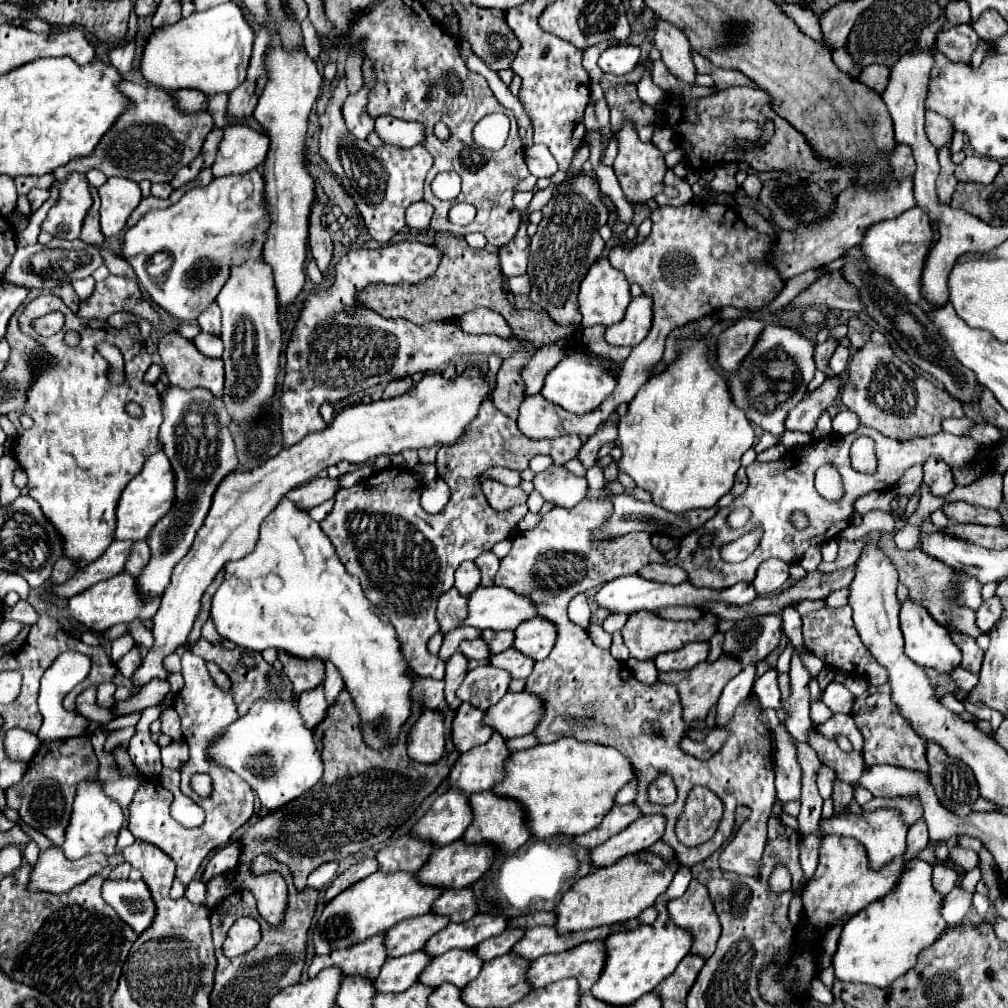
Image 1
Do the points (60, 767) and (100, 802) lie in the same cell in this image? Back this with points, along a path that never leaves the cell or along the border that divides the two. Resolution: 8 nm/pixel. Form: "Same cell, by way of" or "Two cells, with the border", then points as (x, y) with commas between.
Two cells, with the border (61, 846), (65, 841), (66, 829), (70, 822), (73, 802), (76, 798), (77, 786), (80, 781), (89, 780), (97, 774)

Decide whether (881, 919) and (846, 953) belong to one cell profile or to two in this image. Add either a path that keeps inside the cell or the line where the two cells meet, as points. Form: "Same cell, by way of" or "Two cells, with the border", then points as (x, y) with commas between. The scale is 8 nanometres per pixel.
Same cell, by way of (862, 941)

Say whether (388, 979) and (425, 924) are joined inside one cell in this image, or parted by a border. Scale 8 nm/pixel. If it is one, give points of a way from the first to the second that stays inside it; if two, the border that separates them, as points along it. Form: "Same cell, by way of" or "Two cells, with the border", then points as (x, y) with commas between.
Two cells, with the border (387, 958), (401, 957), (404, 955), (409, 955), (410, 953), (415, 953), (416, 951), (423, 950)

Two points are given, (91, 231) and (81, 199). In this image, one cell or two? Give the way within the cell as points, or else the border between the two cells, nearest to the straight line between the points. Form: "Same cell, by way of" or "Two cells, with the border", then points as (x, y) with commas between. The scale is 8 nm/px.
Two cells, with the border (80, 238), (82, 223), (86, 218), (86, 213), (88, 213), (88, 209), (90, 209), (90, 207), (93, 205), (93, 199), (89, 188), (89, 184)

